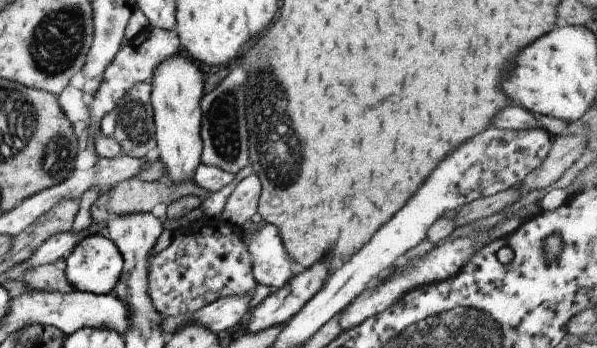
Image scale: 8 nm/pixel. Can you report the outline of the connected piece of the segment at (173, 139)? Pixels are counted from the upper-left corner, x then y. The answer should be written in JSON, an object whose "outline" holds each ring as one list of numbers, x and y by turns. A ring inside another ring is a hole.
{"outline":[[183,52,174,53,153,68,150,84,157,140,155,153,165,164,167,170,165,180,168,182,179,183,192,179,193,172,201,163,203,142,200,136,202,126,200,101,204,94,204,76,206,76,204,70,206,66,200,68,200,65]]}

